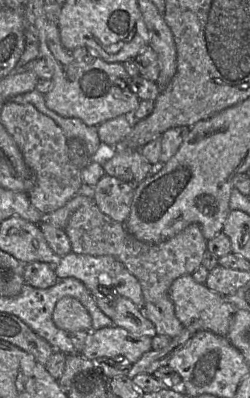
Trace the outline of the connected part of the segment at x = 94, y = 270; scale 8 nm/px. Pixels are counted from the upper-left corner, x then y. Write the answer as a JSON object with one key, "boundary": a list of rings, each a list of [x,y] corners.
{"boundary":[[[70,252],[58,257],[53,263],[54,271],[59,279],[75,278],[94,293],[115,294],[130,299],[140,310],[144,307],[144,296],[138,279],[114,256],[92,256]]]}

